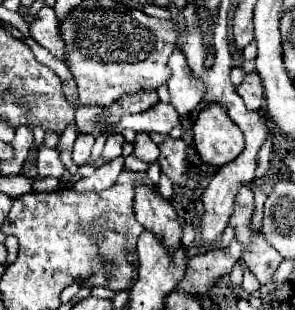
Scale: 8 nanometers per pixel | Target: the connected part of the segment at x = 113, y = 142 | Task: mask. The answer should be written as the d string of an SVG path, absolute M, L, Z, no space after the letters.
M121 134L107 136L105 148L103 148L103 160L113 160L113 158L121 156L121 146L123 146L123 136Z

